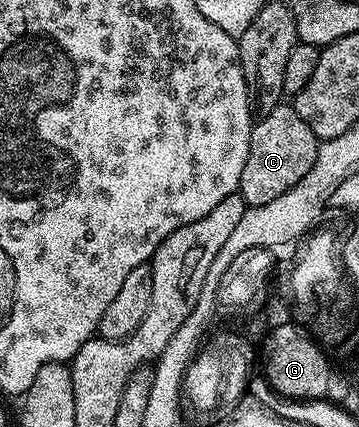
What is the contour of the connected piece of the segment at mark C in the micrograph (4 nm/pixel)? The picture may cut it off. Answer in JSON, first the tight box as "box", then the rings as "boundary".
{"box":[238,103,320,206],"boundary":[[[283,103],[277,105],[268,115],[257,118],[250,130],[250,146],[248,147],[248,159],[244,163],[244,171],[240,171],[240,183],[238,192],[245,199],[247,206],[272,203],[272,199],[280,199],[316,163],[320,138],[314,134],[312,127],[296,115],[293,104]]]}

